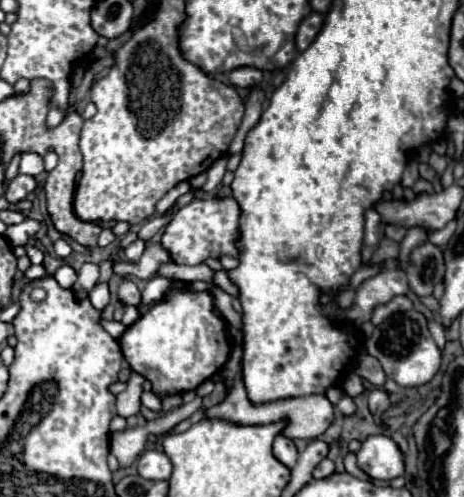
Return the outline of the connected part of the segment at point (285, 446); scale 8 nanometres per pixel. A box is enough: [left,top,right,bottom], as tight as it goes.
[273,435,297,469]

